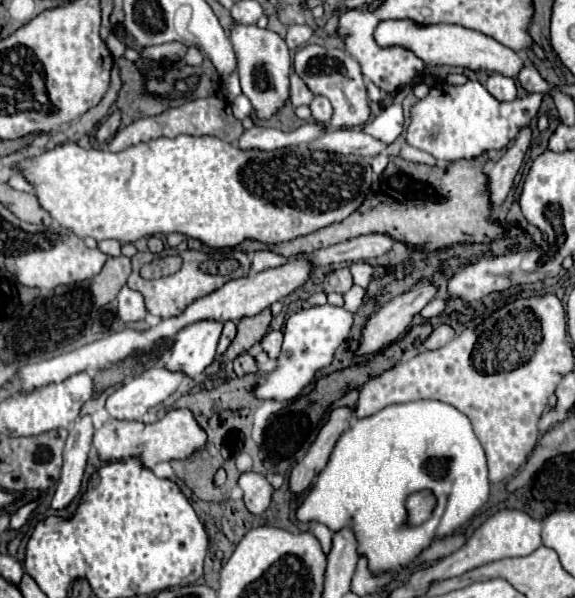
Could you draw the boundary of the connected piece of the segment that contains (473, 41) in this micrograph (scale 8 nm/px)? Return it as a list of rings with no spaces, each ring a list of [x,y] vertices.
[[[387,19],[377,25],[373,39],[379,47],[401,47],[405,51],[413,51],[413,55],[417,55],[431,67],[449,65],[449,67],[465,67],[471,71],[495,71],[515,79],[521,67],[525,65],[525,59],[517,51],[501,45],[493,37],[487,37],[479,31],[461,25],[447,25],[447,23],[421,25],[411,19]]]

